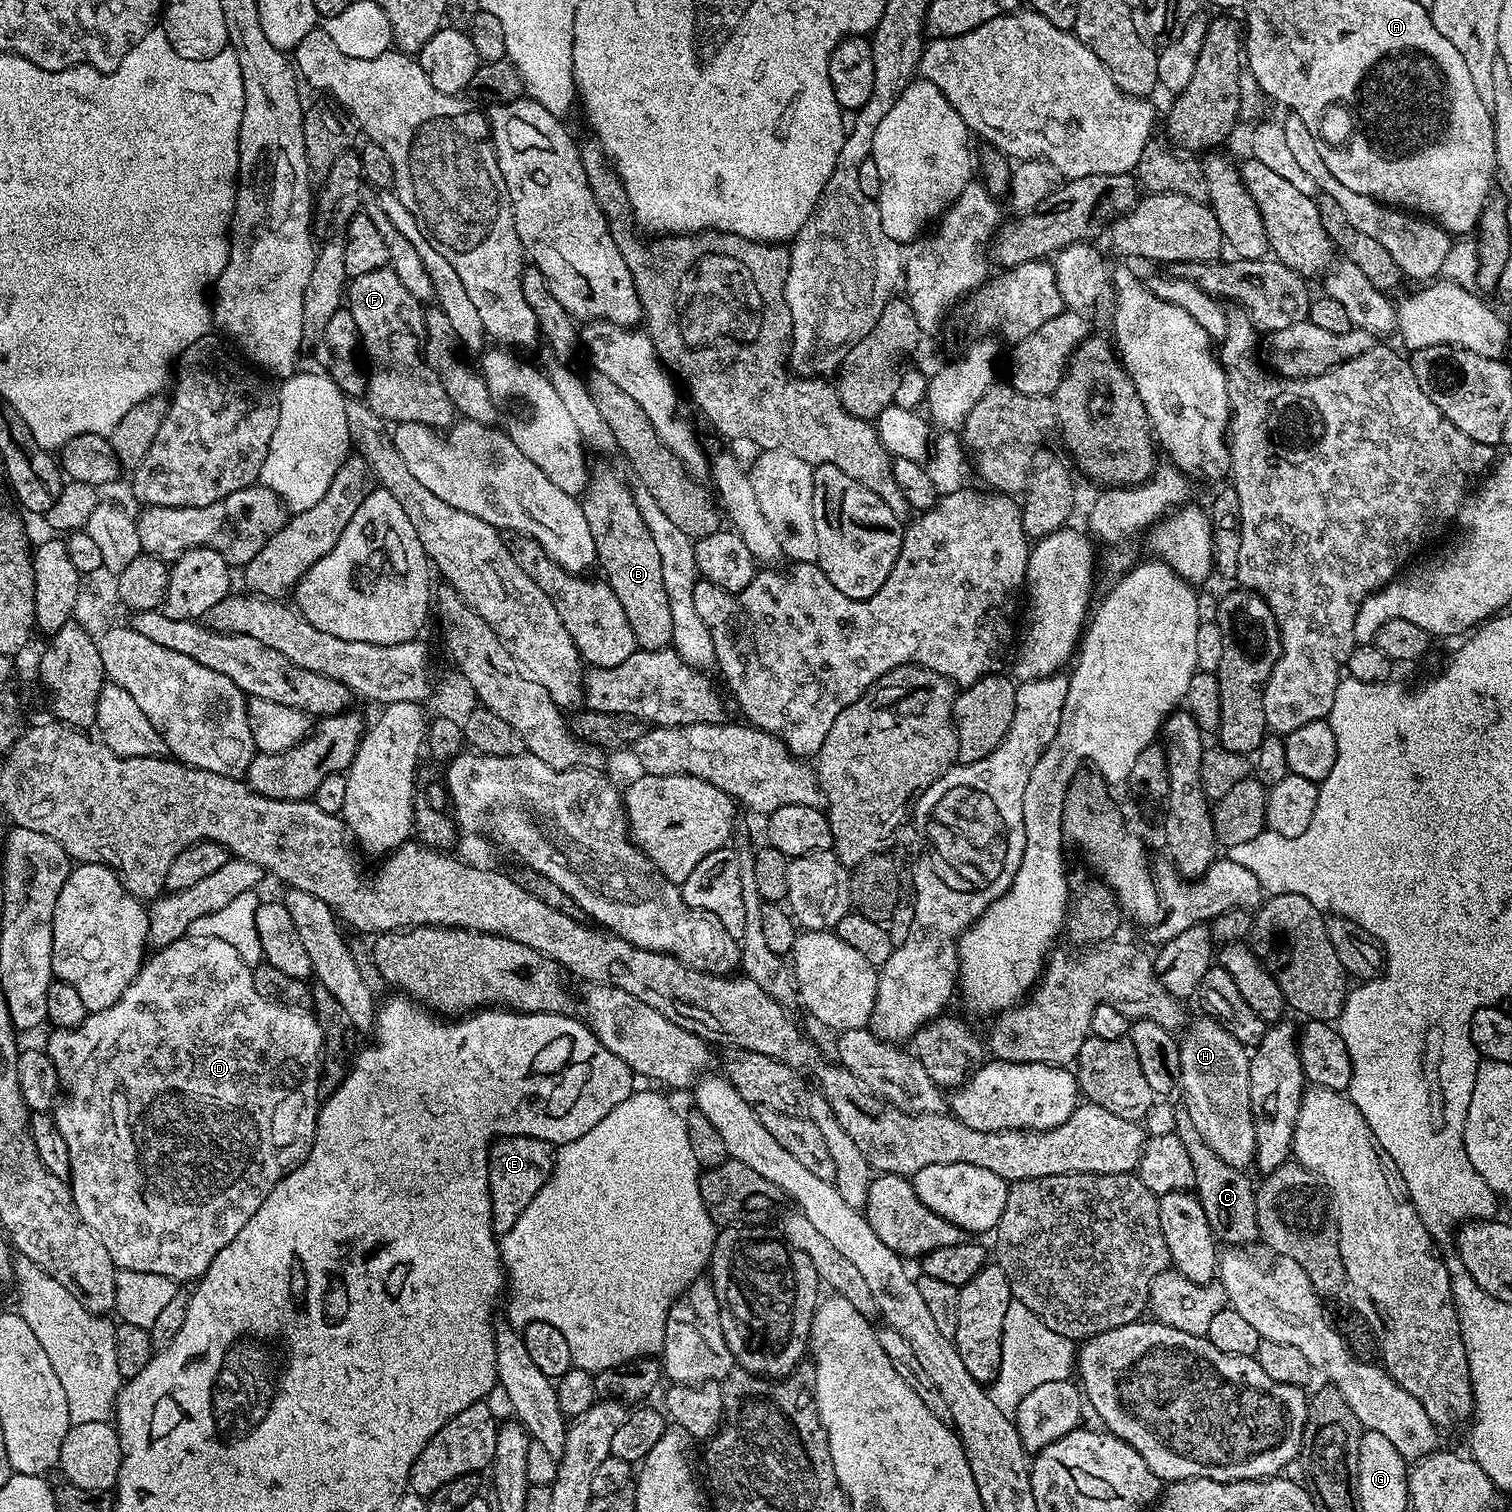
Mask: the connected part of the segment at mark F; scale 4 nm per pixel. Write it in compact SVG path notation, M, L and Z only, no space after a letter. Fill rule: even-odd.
M389 266L379 268L378 270L370 270L370 274L362 274L361 276L355 277L346 288L346 307L354 318L354 323L358 326L362 352L366 357L366 387L362 397L364 403L368 404L370 410L374 410L374 414L378 414L381 420L385 422L395 422L396 424L401 424L402 422L418 422L419 424L431 424L437 430L447 429L453 423L454 409L450 398L446 394L446 390L442 390L440 377L436 375L434 369L424 360L424 311L420 301L413 298L410 290L406 290L406 286L402 286L402 282L398 279L398 274L394 274L394 270Z

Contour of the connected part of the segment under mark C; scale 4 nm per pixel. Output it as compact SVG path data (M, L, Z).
M1181 1110L1176 1116L1175 1136L1186 1146L1186 1154L1190 1154L1190 1162L1194 1162L1194 1178L1196 1179L1195 1195L1200 1198L1200 1205L1206 1214L1212 1233L1221 1245L1234 1248L1252 1246L1260 1240L1258 1218L1256 1217L1256 1194L1254 1184L1244 1177L1241 1169L1230 1166L1210 1150L1210 1146L1202 1138L1202 1134L1192 1121L1187 1111Z

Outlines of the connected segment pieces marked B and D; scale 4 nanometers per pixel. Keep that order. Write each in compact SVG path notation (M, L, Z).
M593 467L582 503L594 538L598 568L604 571L603 579L614 590L618 602L622 602L622 610L626 610L626 622L634 630L637 649L649 652L669 647L673 623L670 599L662 582L661 559L635 505L629 481L624 481L612 468Z
M215 938L194 940L175 940L170 946L153 951L114 1006L88 1013L76 1028L53 1031L46 1045L63 1092L55 1105L54 1115L58 1134L62 1134L66 1150L70 1152L70 1187L80 1221L97 1236L102 1246L106 1246L117 1269L162 1274L177 1282L199 1281L217 1254L234 1242L234 1234L254 1218L254 1210L266 1202L270 1190L274 1190L282 1177L289 1176L310 1154L316 1137L322 1083L320 1057L324 1050L322 1030L311 1011L283 1008L262 998L262 994L254 990L252 968L229 942Z

